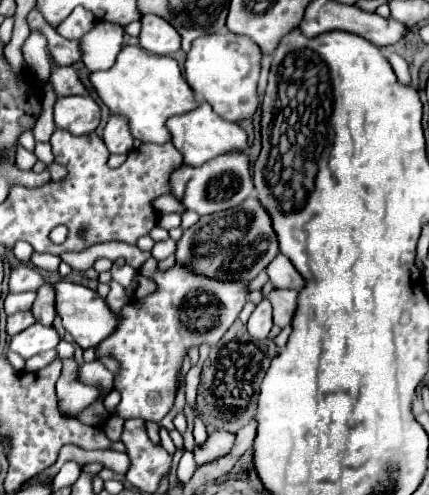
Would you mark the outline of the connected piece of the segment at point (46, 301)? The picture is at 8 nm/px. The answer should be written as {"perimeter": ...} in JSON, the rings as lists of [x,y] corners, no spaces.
{"perimeter":[[[44,284],[40,290],[38,290],[38,296],[32,304],[32,314],[36,318],[36,322],[44,324],[44,326],[52,326],[52,320],[56,316],[54,312],[54,288],[52,284]]]}

